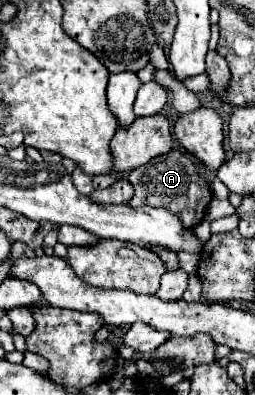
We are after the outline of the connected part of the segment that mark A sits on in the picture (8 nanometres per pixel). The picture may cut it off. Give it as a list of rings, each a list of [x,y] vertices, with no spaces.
[[[174,149],[174,151],[166,153],[166,155],[154,157],[146,165],[132,169],[130,175],[128,175],[128,181],[134,187],[134,197],[128,201],[128,205],[132,205],[132,207],[150,205],[150,207],[164,207],[164,209],[168,209],[168,201],[180,201],[182,205],[188,207],[186,211],[178,211],[176,213],[174,207],[170,207],[168,211],[172,215],[176,215],[182,221],[182,225],[188,227],[188,229],[196,227],[206,217],[208,205],[212,201],[210,185],[200,177],[200,173],[196,169],[196,163],[190,159],[188,153],[178,151],[178,149]]]

